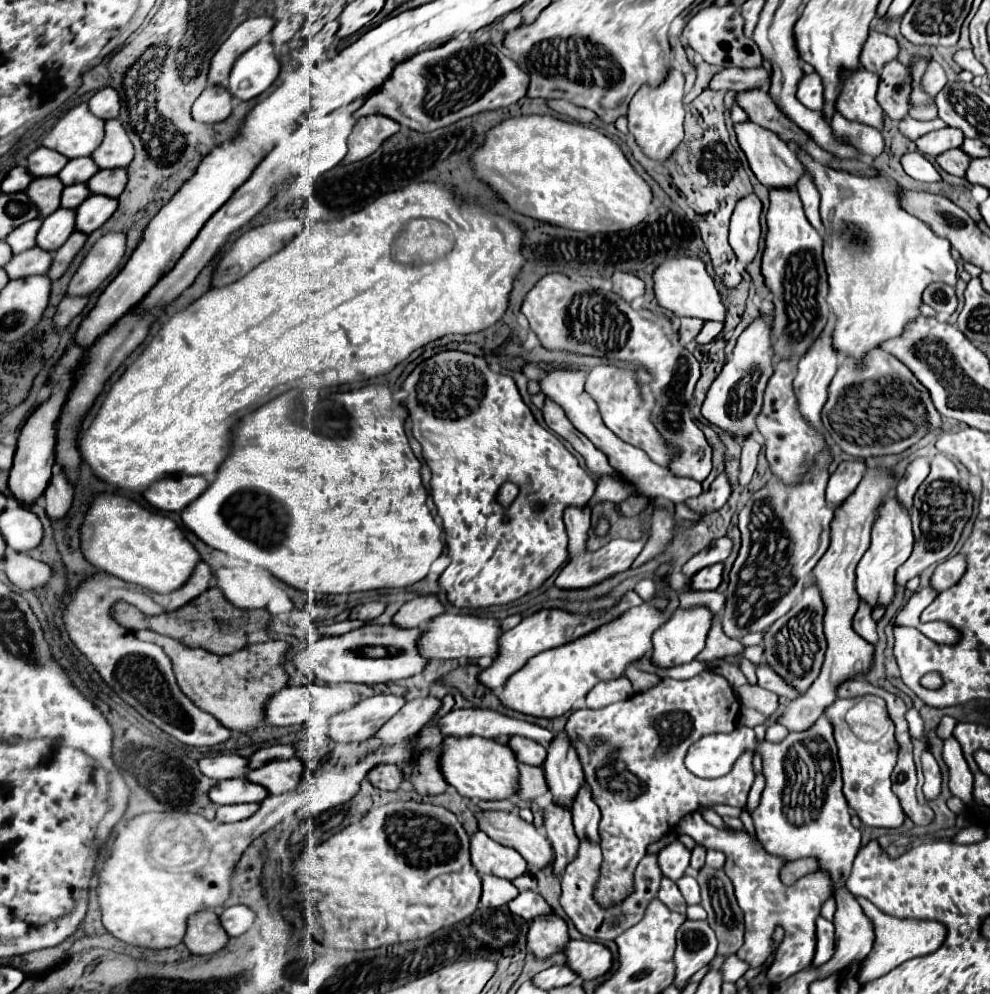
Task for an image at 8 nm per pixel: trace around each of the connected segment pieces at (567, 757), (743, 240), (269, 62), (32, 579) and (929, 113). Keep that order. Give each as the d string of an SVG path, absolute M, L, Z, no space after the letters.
M559 732L555 734L555 740L551 740L543 768L553 800L571 806L585 778L583 778L583 768L579 764L579 754L575 752L575 748L571 748L567 732Z
M755 194L741 198L735 206L731 216L729 228L729 244L739 262L749 264L757 250L759 250L759 236L761 236L761 202Z
M261 40L239 56L231 70L227 88L233 98L251 100L265 92L275 82L277 74L279 62L273 54L273 46L269 40Z
M7 548L3 564L5 564L7 578L19 590L35 592L37 588L45 588L49 584L49 580L53 578L51 566L47 566L45 562L39 562L27 554L13 552L9 548Z
M934 101L929 105L918 106L910 109L909 114L916 120L926 121L937 118L937 106Z

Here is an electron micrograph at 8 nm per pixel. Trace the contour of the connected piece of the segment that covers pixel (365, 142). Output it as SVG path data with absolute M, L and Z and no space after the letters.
M383 116L361 118L349 136L349 152L341 164L353 164L353 162L359 162L359 160L371 156L371 152L379 150L383 140L387 140L389 136L399 132L399 128L401 128L399 124L395 124L393 120L387 120Z

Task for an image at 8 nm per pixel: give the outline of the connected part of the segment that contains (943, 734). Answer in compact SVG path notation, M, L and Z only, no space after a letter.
M943 716L941 722L939 722L939 726L937 726L937 736L939 736L941 740L947 740L947 738L951 736L951 732L953 732L953 726L955 726L955 718Z

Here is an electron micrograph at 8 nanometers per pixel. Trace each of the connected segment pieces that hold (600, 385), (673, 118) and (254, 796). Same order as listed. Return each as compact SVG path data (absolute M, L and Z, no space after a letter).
M597 366L589 372L585 390L597 402L601 418L615 436L621 436L625 442L645 450L653 462L667 466L667 462L669 462L667 444L663 444L663 438L659 436L659 432L651 424L649 412L641 408L639 384L637 384L637 380L633 378L631 372L623 372L615 366Z
M671 70L667 80L659 88L641 88L631 104L629 104L629 132L635 136L643 154L651 160L667 160L671 152L683 142L683 120L685 120L685 106L683 106L683 86L685 76L679 70Z
M241 778L223 780L217 786L213 786L209 792L209 798L221 806L223 804L241 804L241 802L261 802L267 796L269 796L269 792L263 786L253 784L249 780L241 780Z

